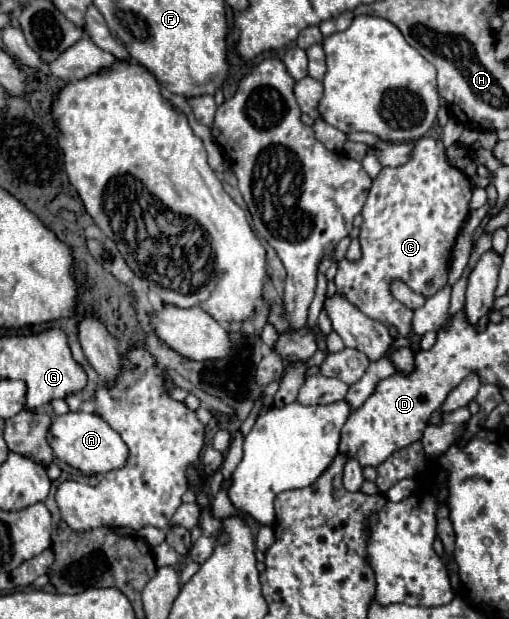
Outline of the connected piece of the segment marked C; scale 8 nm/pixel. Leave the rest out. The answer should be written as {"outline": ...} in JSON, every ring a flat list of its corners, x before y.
{"outline":[[429,136,415,140,407,164,401,164,395,168,389,168,389,166,381,168,381,172,373,180,369,198,361,212,363,224,361,224,359,242,361,242,363,258,359,262,341,260,337,264,337,274,335,274,337,294,345,296,365,316,379,320,385,326,395,326,401,336,409,336,411,348,415,352,419,352,421,336,413,336,413,328,411,328,413,310,407,308,405,304,401,304,399,300,395,300,389,286,393,280,401,280,413,292,423,294,427,298,427,296,437,294,447,284,447,268,449,268,451,250,455,246,459,230,463,228,467,214,469,214,469,200,471,200,471,184,461,170,457,170,455,166,451,166,447,162,443,142,429,138]]}

